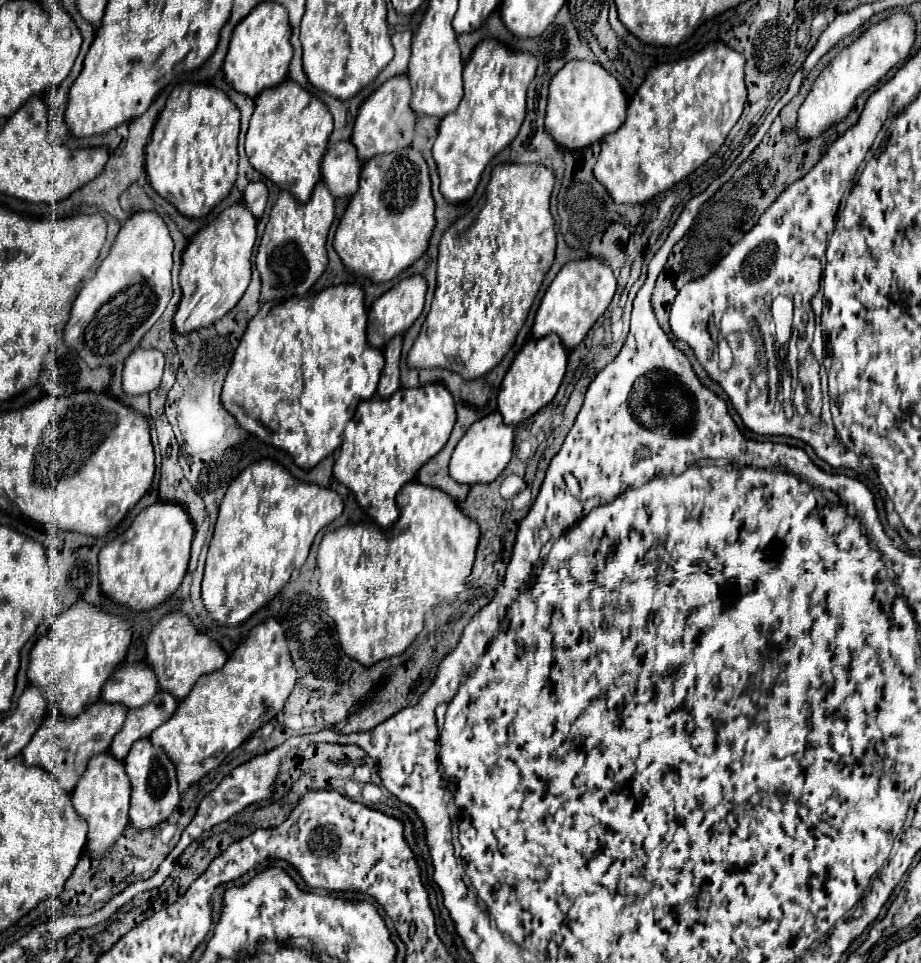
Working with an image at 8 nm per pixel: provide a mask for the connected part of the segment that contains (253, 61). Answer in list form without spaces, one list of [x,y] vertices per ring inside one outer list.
[[[274,1],[258,3],[234,29],[232,41],[228,47],[228,55],[224,61],[224,75],[226,81],[238,91],[248,97],[256,97],[262,89],[274,87],[282,83],[288,75],[288,65],[292,59],[292,45],[290,45],[290,21],[286,9]]]

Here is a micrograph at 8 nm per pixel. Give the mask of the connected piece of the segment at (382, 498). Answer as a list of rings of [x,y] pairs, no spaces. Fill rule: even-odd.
[[[430,383],[416,389],[398,389],[398,393],[394,393],[394,397],[390,399],[372,397],[370,400],[360,401],[354,409],[350,423],[346,423],[344,427],[339,451],[335,451],[338,453],[338,459],[333,466],[333,477],[356,495],[360,507],[380,527],[390,527],[400,517],[400,507],[396,501],[398,491],[404,487],[404,483],[414,481],[418,469],[446,445],[454,423],[454,401],[450,391],[442,383]]]

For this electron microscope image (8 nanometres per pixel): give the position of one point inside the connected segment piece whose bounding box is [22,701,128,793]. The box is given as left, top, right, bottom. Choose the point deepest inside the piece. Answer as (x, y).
(63, 745)

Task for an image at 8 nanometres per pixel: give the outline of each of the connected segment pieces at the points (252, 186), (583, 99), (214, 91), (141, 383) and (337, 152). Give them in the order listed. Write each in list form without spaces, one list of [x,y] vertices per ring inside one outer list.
[[[262,181],[248,183],[248,187],[244,191],[244,203],[252,211],[252,215],[256,219],[260,219],[264,209],[266,209],[266,203],[268,203],[268,189],[266,189],[266,185]]]
[[[570,61],[550,81],[546,129],[566,149],[582,149],[616,131],[626,119],[626,97],[620,83],[598,63]]]
[[[180,83],[172,89],[166,99],[166,107],[162,109],[150,143],[146,145],[146,173],[152,183],[152,189],[170,201],[182,215],[186,217],[204,217],[216,207],[232,189],[236,181],[238,167],[238,133],[240,133],[240,109],[228,99],[224,91],[212,85],[202,83]]]
[[[134,349],[130,357],[124,361],[122,371],[122,387],[128,395],[150,393],[160,385],[164,373],[164,353],[158,349]]]
[[[338,141],[336,145],[328,147],[322,159],[322,181],[330,185],[334,197],[352,197],[358,189],[360,167],[362,163],[352,141]]]

